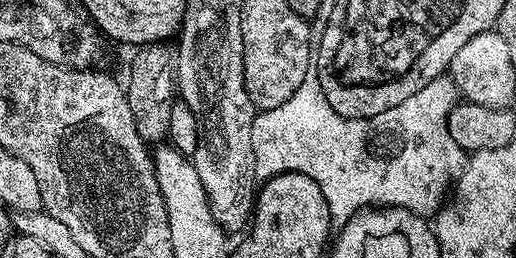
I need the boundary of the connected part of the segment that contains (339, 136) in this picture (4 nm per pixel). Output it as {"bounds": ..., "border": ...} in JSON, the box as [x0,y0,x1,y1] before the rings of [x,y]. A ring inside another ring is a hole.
{"bounds":[251,65,467,225],"border":[[[310,65],[299,85],[299,89],[295,89],[295,93],[291,93],[291,97],[287,97],[287,101],[283,101],[283,105],[275,105],[275,109],[257,111],[254,114],[253,124],[251,125],[251,149],[255,153],[257,179],[264,181],[276,175],[281,175],[284,171],[294,171],[311,177],[319,185],[319,189],[323,189],[323,197],[327,197],[329,202],[329,215],[332,217],[334,224],[337,225],[344,225],[348,219],[355,217],[359,212],[366,209],[380,209],[383,207],[404,207],[405,210],[422,217],[436,216],[446,202],[451,188],[461,178],[461,173],[465,170],[467,162],[466,151],[459,145],[455,145],[455,141],[449,132],[449,115],[458,102],[459,92],[456,85],[453,84],[452,78],[442,77],[431,81],[431,85],[419,89],[419,93],[415,93],[415,97],[407,97],[407,101],[399,101],[399,105],[395,105],[391,109],[383,109],[379,114],[372,115],[369,119],[345,119],[339,113],[335,113],[333,104],[329,102],[325,88],[322,87],[321,80],[317,77],[316,66]]]}

